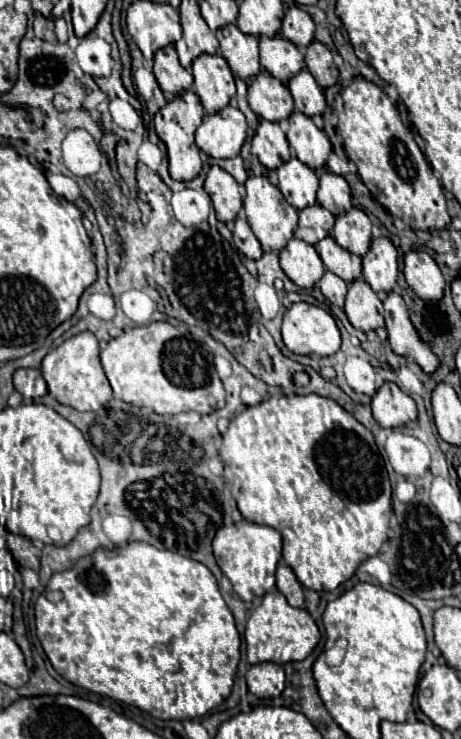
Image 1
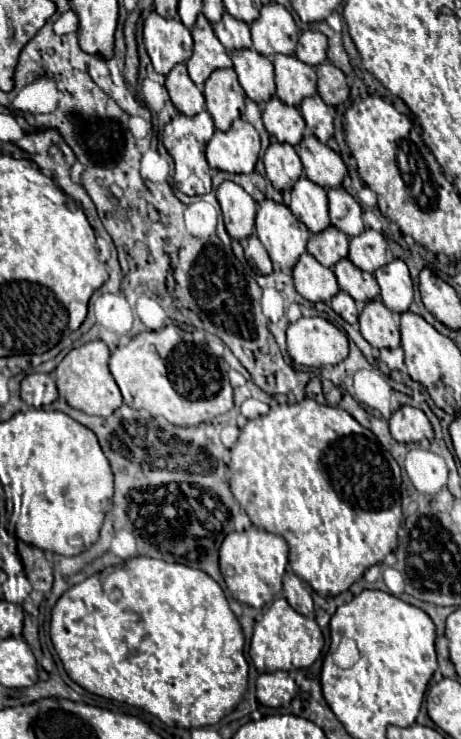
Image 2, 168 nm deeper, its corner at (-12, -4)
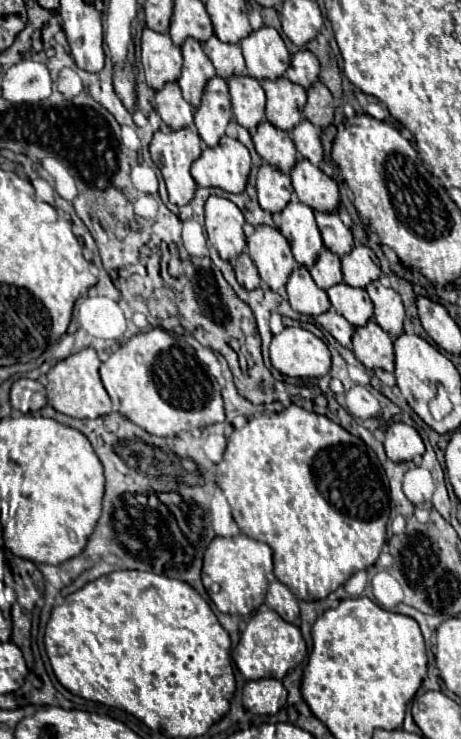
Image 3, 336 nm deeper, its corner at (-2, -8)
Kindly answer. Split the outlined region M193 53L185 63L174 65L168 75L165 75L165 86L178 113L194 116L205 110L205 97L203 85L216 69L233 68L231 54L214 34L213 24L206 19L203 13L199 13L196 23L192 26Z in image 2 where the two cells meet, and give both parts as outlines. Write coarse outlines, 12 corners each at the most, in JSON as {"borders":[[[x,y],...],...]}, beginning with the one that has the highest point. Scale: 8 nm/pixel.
{"borders":[[[199,13],[192,26],[190,79],[203,88],[216,69],[233,68],[231,54]],[[185,63],[165,75],[165,86],[178,113],[205,110],[203,88]]]}

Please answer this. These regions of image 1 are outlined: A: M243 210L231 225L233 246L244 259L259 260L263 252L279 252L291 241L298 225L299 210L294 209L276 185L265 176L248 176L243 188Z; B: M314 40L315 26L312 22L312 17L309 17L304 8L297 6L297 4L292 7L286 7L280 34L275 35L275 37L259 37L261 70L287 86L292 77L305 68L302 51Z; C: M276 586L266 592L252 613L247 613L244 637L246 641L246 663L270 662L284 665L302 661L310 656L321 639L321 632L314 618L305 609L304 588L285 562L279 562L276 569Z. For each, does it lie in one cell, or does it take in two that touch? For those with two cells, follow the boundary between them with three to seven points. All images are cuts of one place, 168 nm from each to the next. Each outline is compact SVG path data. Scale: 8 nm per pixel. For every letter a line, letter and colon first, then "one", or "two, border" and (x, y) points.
A: two, border (242, 213), (252, 232), (263, 251)
B: two, border (279, 35), (292, 42), (301, 51)
C: two, border (276, 587), (289, 604), (304, 608)

